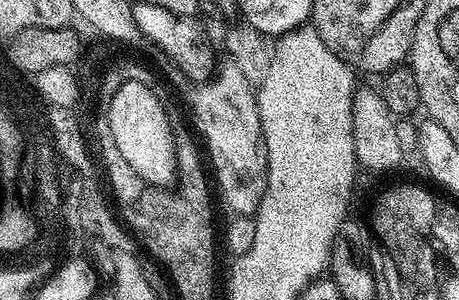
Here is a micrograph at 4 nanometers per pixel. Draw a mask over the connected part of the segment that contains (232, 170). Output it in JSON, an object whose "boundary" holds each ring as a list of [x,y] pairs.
{"boundary":[[[232,64],[232,66],[224,66],[224,67],[223,66],[224,65],[221,65],[219,67],[218,73],[215,75],[215,77],[213,77],[211,79],[210,82],[207,83],[207,86],[206,86],[206,89],[208,89],[208,114],[209,114],[209,118],[198,119],[196,122],[197,127],[195,126],[195,129],[198,131],[198,134],[199,134],[198,129],[200,129],[200,134],[202,137],[204,137],[205,144],[208,145],[208,154],[207,154],[207,150],[206,150],[206,158],[207,158],[207,161],[210,163],[210,166],[211,166],[210,161],[212,161],[212,166],[214,169],[216,169],[216,178],[215,178],[215,174],[214,174],[214,182],[215,182],[215,185],[216,185],[216,182],[218,185],[220,185],[220,194],[222,197],[224,197],[225,204],[228,205],[230,209],[232,209],[231,213],[233,215],[251,215],[252,216],[252,215],[255,215],[256,209],[260,206],[260,201],[262,200],[262,196],[266,192],[266,184],[268,183],[268,153],[266,152],[266,144],[264,143],[264,133],[262,132],[262,124],[260,123],[260,117],[258,116],[258,104],[256,103],[256,90],[254,89],[254,82],[247,78],[247,76],[243,73],[243,71],[240,70],[239,65]]]}

